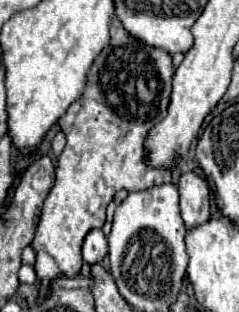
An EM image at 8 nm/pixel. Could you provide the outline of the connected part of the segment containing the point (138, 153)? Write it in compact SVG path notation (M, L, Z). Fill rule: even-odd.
M114 16L110 22L108 54L94 60L84 96L58 120L66 134L66 148L58 158L56 182L44 202L42 218L32 242L36 250L36 276L50 288L54 278L72 278L82 268L82 242L92 228L102 228L106 206L118 190L138 192L170 182L170 170L156 170L144 164L144 138L150 126L166 116L172 86L172 56L150 48L126 34Z

